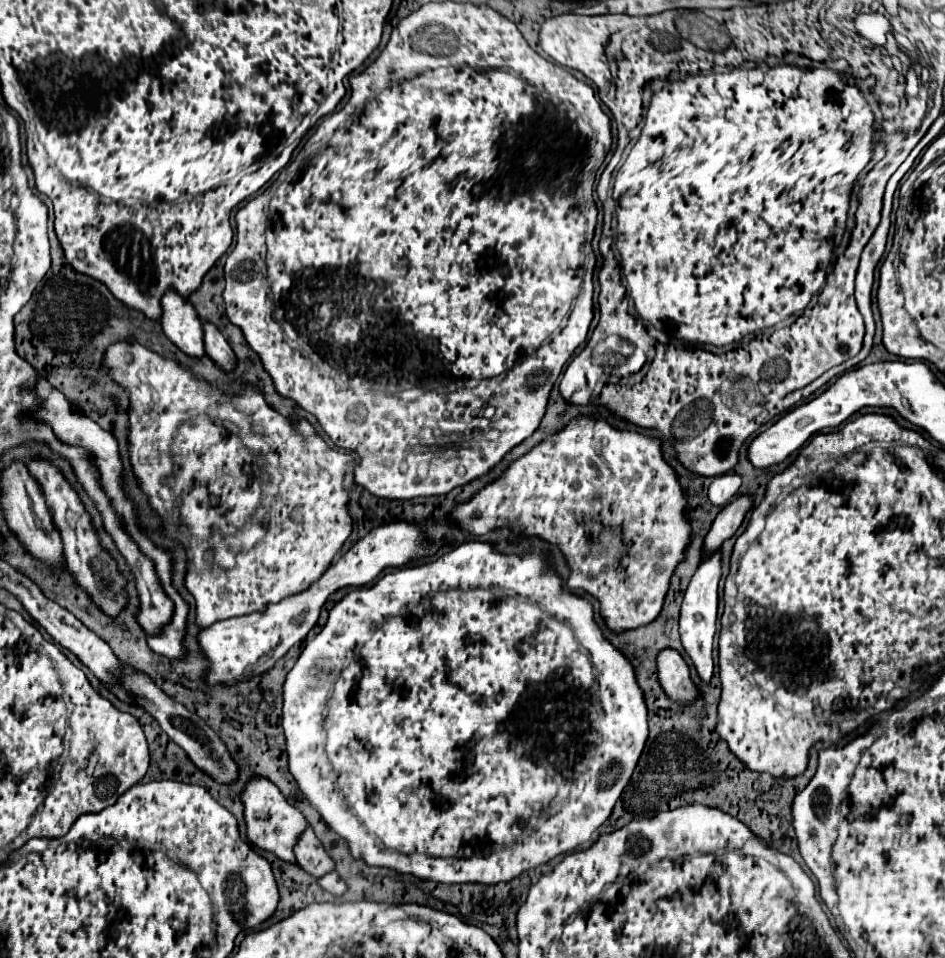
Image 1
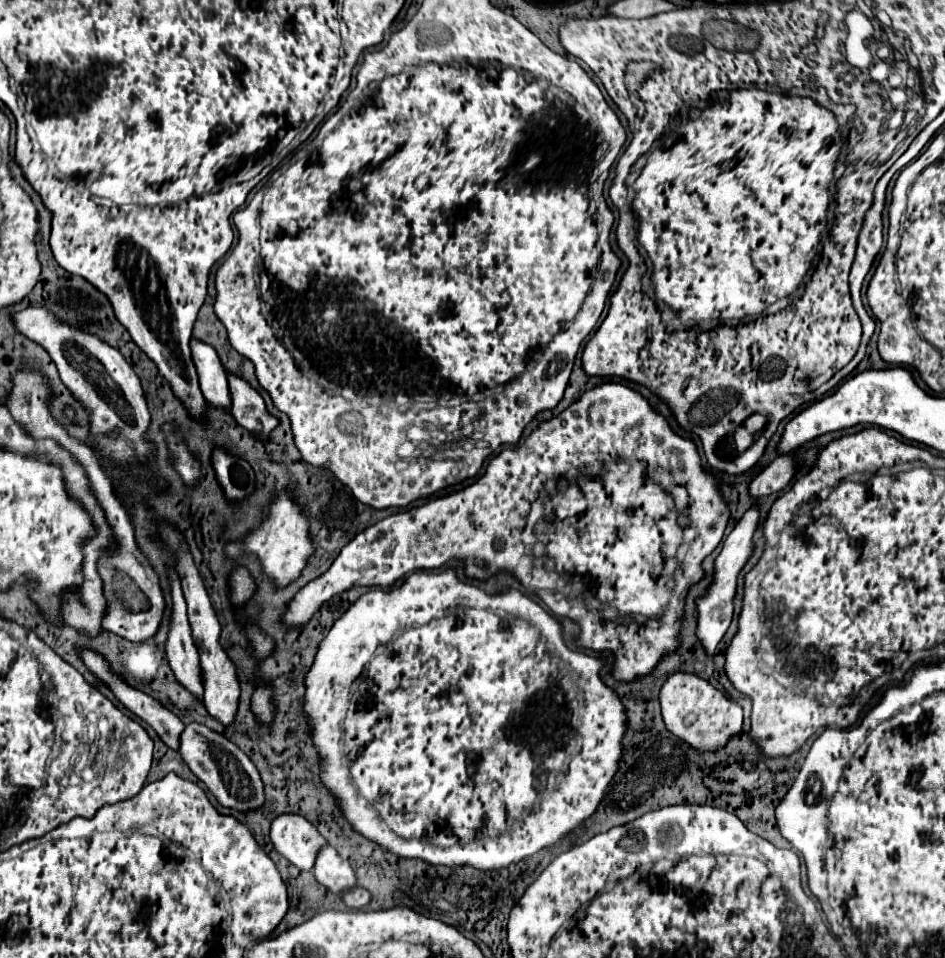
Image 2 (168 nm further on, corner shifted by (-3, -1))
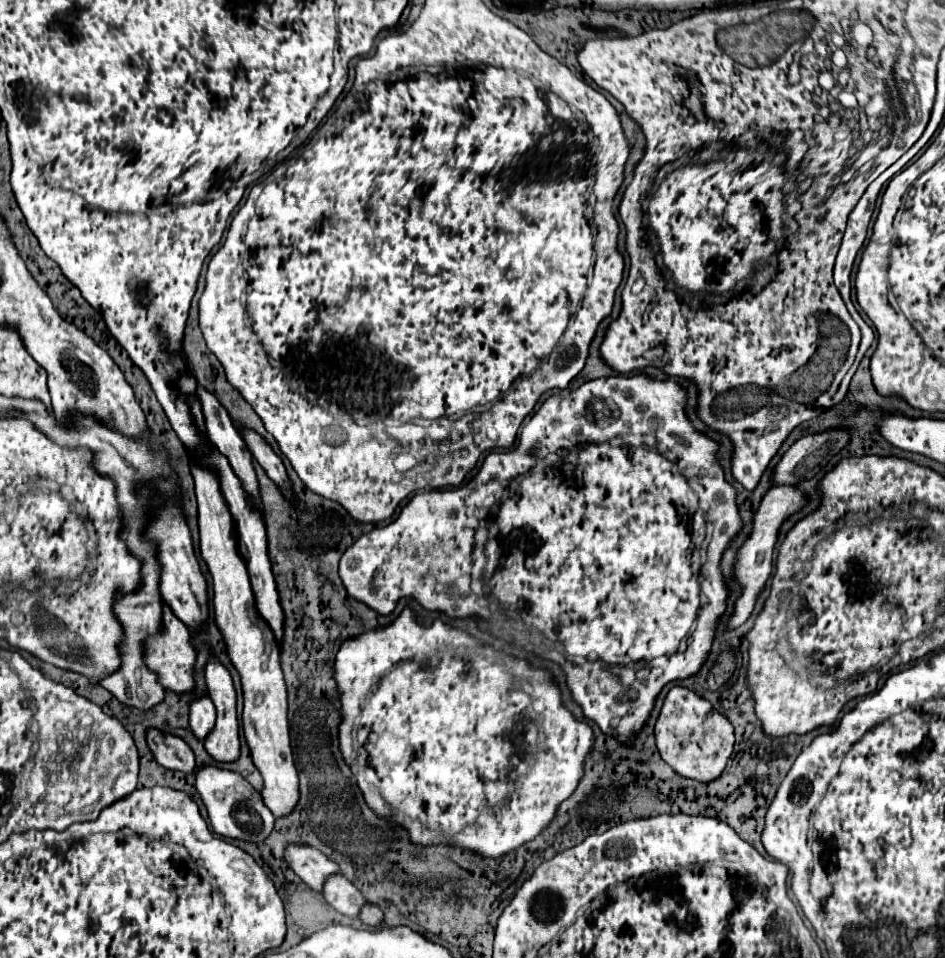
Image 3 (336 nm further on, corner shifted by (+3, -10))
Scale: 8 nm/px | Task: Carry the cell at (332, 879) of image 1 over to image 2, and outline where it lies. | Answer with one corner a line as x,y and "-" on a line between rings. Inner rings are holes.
356,887
356,889
346,891
346,893
342,895
342,901
344,901
348,907
352,907
352,909
362,909
362,907
366,907
366,905
370,903
370,899
372,899
372,895
370,895
370,891
366,891
364,887

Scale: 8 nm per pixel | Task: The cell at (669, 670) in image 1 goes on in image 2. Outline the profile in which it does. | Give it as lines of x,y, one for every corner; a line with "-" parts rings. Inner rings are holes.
690,673
670,675
660,689
660,703
666,729
700,753
726,747
728,741
742,729
742,707
732,699
726,699
708,681

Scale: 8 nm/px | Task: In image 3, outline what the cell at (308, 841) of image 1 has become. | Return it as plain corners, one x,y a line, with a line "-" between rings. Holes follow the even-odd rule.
334,874
326,878
326,884
322,888
322,896
326,902
336,908
340,914
356,918
360,906
366,902
360,894
360,890
342,874

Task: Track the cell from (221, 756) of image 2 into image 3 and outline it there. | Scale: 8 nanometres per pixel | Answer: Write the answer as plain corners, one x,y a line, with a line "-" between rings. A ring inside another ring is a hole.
204,764
194,770
194,786
208,810
210,824
216,834
250,842
262,842
270,834
274,826
274,814
270,808
266,808
262,794
254,790
250,782
246,782
238,772

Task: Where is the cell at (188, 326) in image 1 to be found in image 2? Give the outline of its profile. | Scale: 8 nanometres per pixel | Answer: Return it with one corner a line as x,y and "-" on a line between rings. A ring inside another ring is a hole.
192,339
192,357
198,369
200,389
204,393
204,399
214,409
230,411
232,399
230,399
230,389
228,389
228,377
216,351
212,351
212,347
208,347
206,343

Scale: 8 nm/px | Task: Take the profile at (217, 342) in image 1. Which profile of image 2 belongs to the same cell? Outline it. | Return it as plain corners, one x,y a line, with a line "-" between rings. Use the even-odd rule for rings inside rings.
228,375
230,395
232,395
232,415
236,423
250,431
258,433
258,441
268,441
270,431
278,425
278,421
266,411
264,399
244,383
244,379
236,379
236,375

